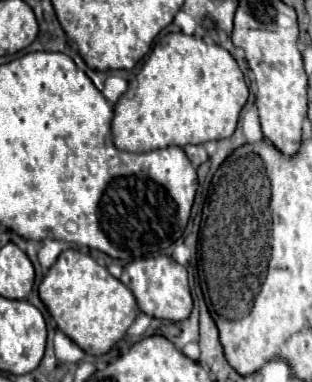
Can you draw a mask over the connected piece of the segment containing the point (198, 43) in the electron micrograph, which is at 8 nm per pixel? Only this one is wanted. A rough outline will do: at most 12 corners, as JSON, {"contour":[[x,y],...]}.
{"contour":[[164,35],[114,105],[122,151],[234,133],[248,87],[220,45]]}

